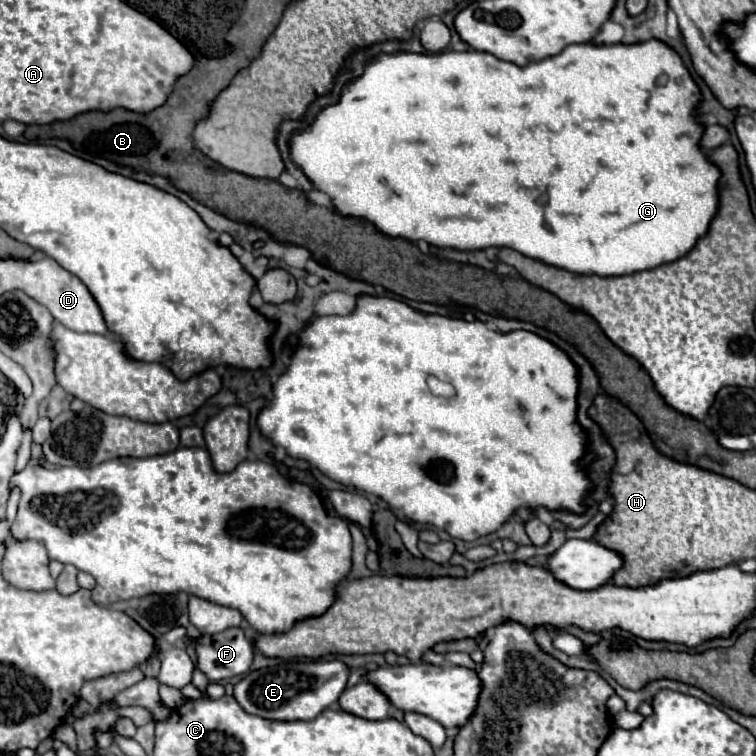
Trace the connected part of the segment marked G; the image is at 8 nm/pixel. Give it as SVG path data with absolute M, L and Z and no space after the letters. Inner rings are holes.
M648 40L648 42L642 42L642 44L632 44L632 46L626 46L626 44L612 44L612 46L596 46L596 44L570 44L566 46L560 54L556 56L550 56L550 58L544 58L540 62L530 62L526 66L516 66L512 62L504 62L504 60L498 60L496 56L492 54L486 54L486 52L476 52L476 50L466 50L466 52L456 52L456 50L444 50L444 52L438 52L438 54L414 54L414 52L398 52L398 54L378 54L374 56L362 76L354 78L354 80L348 80L342 90L340 90L340 98L336 104L330 104L330 106L324 106L316 118L302 130L294 132L290 136L290 144L288 144L288 150L290 150L290 160L304 172L304 176L312 182L312 186L330 196L332 204L334 204L334 210L340 214L340 216L352 216L352 218L364 218L368 222L374 224L374 228L390 238L404 238L404 240L410 240L410 242L416 242L416 240L424 240L432 246L438 246L438 248L456 248L456 250L486 250L486 248L512 248L512 250L518 250L520 254L528 256L528 258L534 258L534 260L540 260L540 262L546 262L550 266L556 266L556 268L566 268L574 274L596 274L596 276L622 276L622 274L634 274L634 272L640 272L640 270L652 270L660 264L666 264L666 262L674 262L678 258L682 258L684 254L688 254L696 240L702 238L702 234L706 234L708 226L710 226L710 220L714 218L716 210L718 210L718 178L720 178L720 170L710 162L706 160L708 156L700 150L698 146L698 140L702 138L702 126L694 122L692 118L692 112L694 112L694 104L700 100L700 92L698 92L698 86L694 84L694 80L690 78L686 66L682 64L680 56L670 48L666 46L664 42L660 40Z

